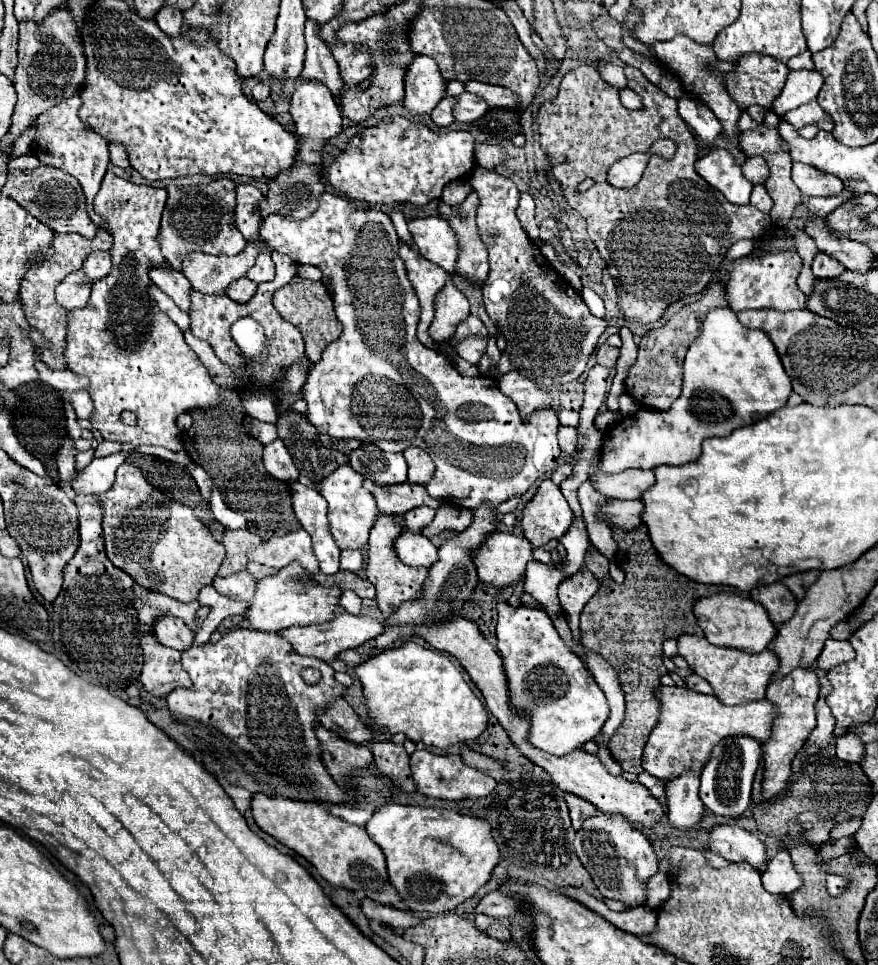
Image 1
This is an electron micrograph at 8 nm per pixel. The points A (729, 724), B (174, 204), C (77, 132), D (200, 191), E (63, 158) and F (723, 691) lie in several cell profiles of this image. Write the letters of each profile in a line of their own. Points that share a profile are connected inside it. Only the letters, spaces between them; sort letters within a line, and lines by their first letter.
A
B D
C E
F

